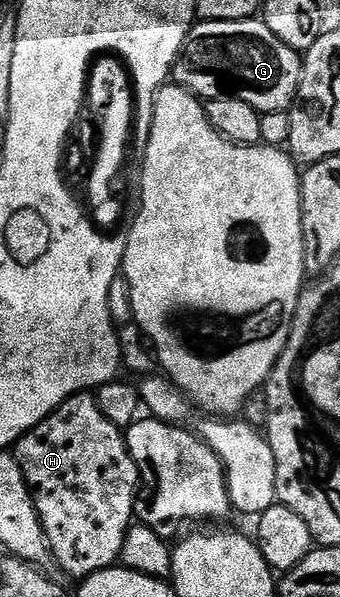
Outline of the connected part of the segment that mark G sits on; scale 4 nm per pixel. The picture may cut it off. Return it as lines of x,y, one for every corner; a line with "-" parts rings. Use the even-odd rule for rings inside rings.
258,17
228,22
196,21
179,55
173,78
200,100
236,98
259,111
260,115
290,111
303,75
300,51
289,48

